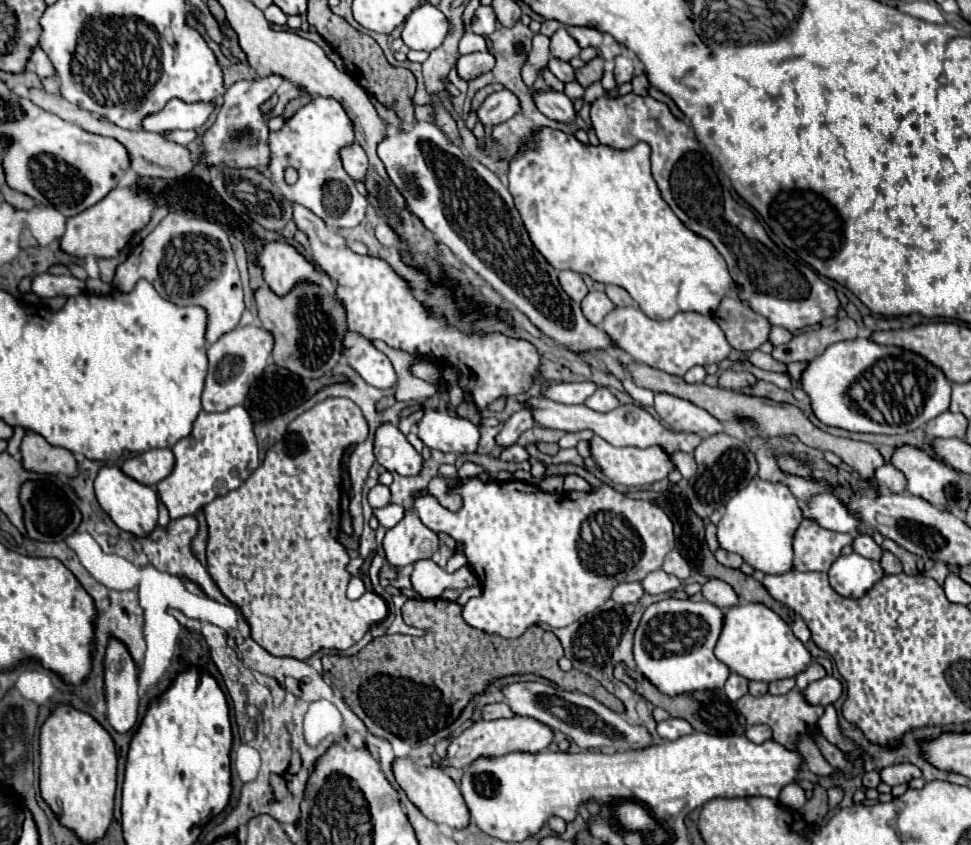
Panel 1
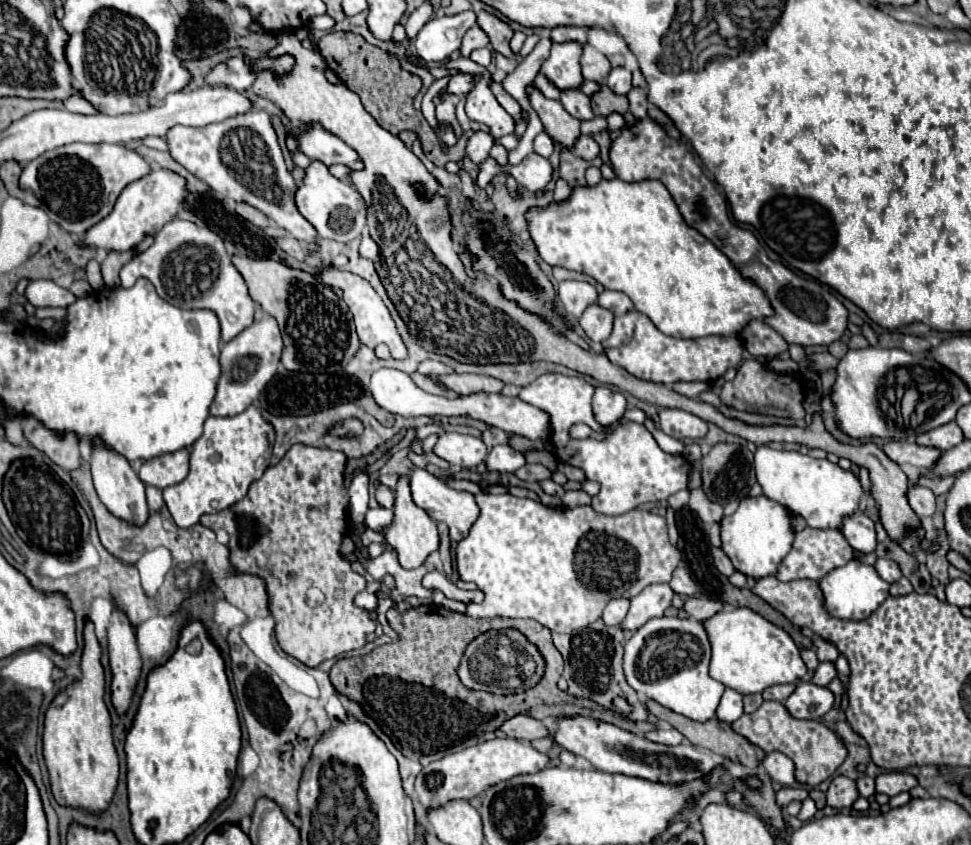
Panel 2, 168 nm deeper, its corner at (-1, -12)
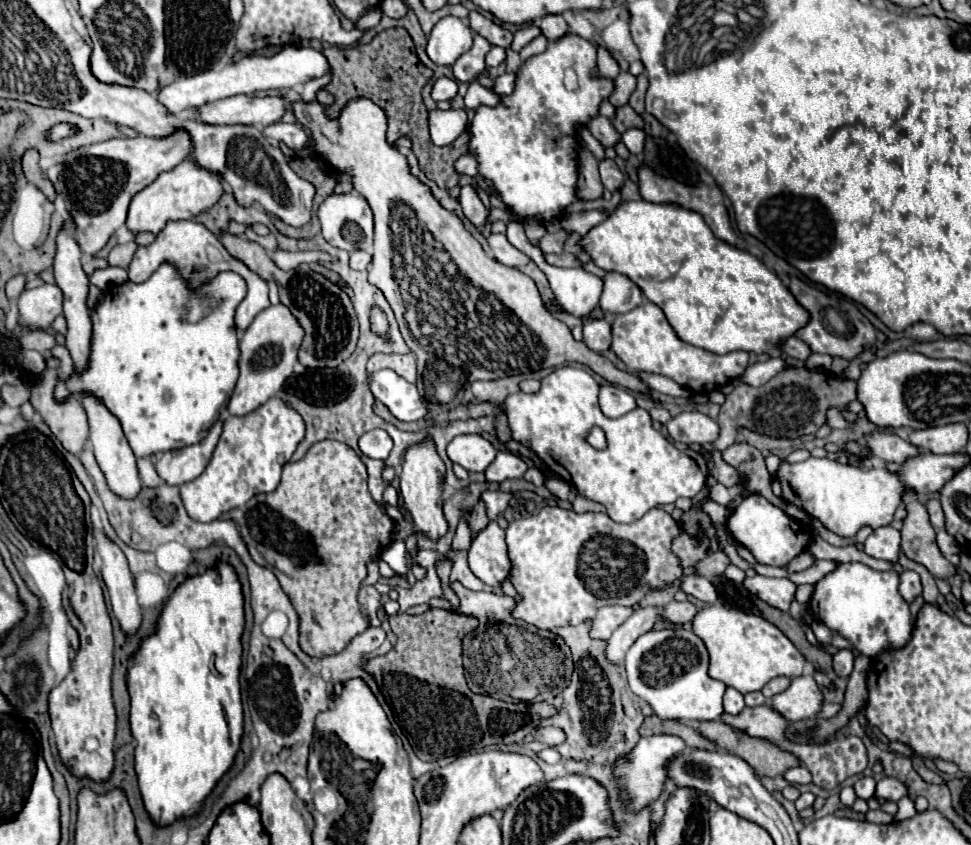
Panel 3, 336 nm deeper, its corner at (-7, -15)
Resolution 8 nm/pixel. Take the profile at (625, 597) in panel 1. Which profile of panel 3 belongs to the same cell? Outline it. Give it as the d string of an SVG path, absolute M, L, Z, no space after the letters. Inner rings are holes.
M604 606L596 612L596 616L592 618L592 628L590 628L590 638L594 640L608 640L612 636L612 632L626 622L626 618L632 614L632 608L624 608L624 606Z

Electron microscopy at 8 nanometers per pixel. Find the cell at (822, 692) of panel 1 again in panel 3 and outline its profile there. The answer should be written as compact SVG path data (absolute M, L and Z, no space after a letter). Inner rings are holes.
M796 676L784 692L770 698L770 706L788 722L806 720L818 714L822 706L822 692L814 682L814 676Z

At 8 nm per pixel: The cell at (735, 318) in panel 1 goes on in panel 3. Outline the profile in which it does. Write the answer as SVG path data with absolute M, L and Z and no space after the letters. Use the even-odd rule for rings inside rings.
M788 338L784 344L782 344L782 350L786 356L792 356L796 360L808 360L808 356L812 354L810 346L806 342L802 342L800 338Z

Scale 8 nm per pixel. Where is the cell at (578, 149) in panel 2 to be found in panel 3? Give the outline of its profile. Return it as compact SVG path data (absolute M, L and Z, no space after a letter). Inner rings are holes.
M614 160L600 162L600 176L602 176L602 184L610 192L616 192L616 190L620 190L624 186L624 174L620 172L620 168L616 166Z

